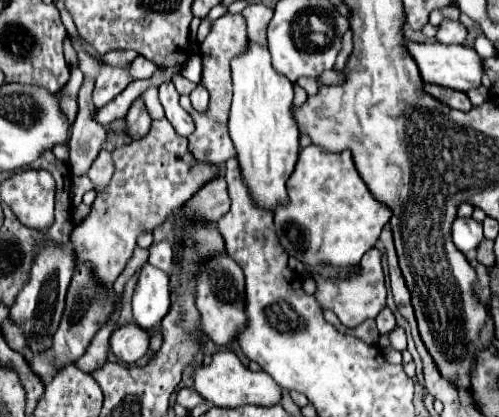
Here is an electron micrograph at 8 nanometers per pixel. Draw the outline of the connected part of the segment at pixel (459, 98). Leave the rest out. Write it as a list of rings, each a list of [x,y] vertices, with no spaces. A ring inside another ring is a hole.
[[[426,84],[424,90],[428,94],[432,94],[436,100],[448,104],[450,108],[456,108],[456,110],[462,110],[462,112],[468,112],[472,108],[472,104],[470,104],[470,100],[468,100],[468,96],[464,92],[456,92],[452,88],[440,88],[436,84],[434,86],[432,84]]]

